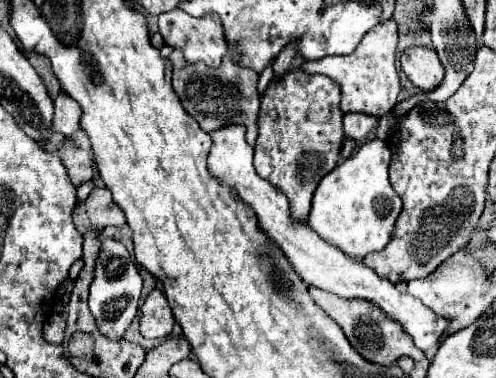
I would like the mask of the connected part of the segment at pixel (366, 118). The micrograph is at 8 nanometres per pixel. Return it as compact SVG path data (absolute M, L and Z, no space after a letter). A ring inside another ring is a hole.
M347 113L343 117L345 137L353 137L355 141L365 139L369 133L373 133L379 125L379 117L367 115L367 113Z

